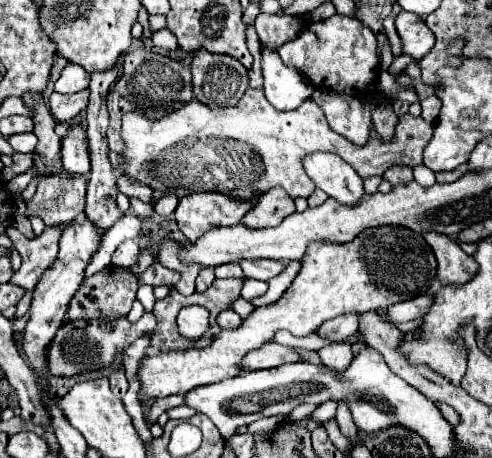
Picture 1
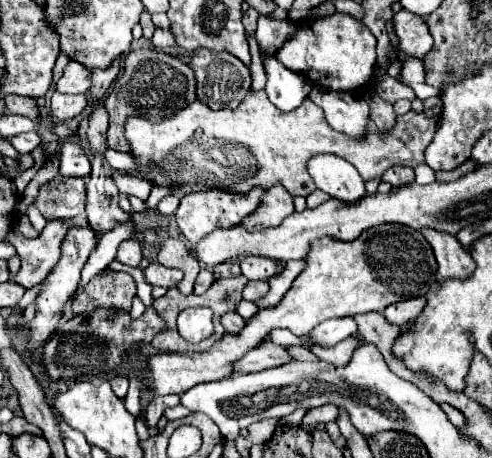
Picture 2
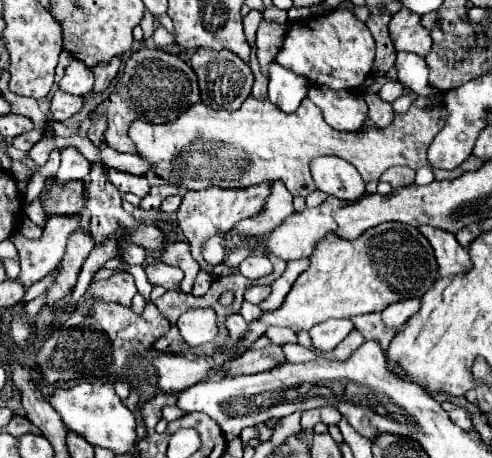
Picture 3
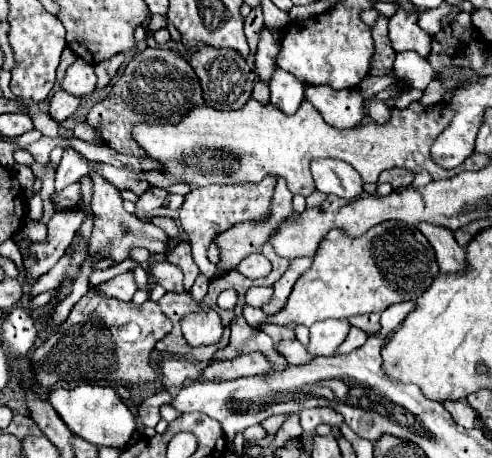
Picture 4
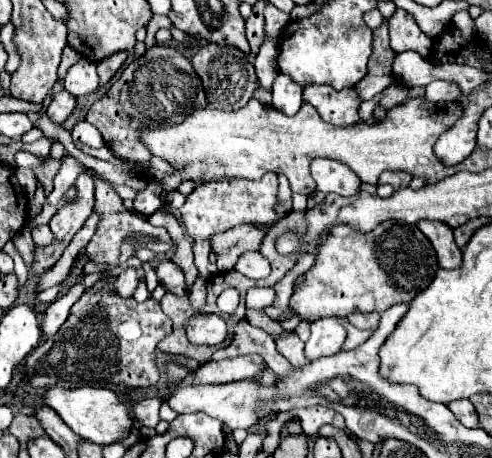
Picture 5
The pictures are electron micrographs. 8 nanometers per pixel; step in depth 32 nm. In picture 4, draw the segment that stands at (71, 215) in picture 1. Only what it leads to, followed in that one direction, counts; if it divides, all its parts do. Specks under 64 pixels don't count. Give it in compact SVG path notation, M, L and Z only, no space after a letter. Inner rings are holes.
M70 184L58 198L56 198L56 206L58 208L72 208L80 204L80 186L78 184Z

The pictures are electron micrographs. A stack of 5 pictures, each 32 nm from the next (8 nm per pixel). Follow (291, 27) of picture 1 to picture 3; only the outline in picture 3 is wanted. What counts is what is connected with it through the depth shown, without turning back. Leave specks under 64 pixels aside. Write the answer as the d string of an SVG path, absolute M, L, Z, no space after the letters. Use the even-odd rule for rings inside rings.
M262 20L260 28L258 28L258 38L256 38L256 46L258 46L258 64L264 76L268 76L268 64L272 64L272 60L276 58L276 52L282 46L282 40L288 32L288 24L280 26L280 24L270 24L266 20Z

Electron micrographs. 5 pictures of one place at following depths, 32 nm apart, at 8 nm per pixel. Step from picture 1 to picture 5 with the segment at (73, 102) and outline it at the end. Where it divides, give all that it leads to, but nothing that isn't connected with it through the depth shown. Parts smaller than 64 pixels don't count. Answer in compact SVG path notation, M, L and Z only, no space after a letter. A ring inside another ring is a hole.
M66 90L56 92L54 100L52 100L50 106L46 108L46 116L48 116L54 124L62 124L62 122L70 116L70 112L74 110L74 106L76 106L76 100L74 100Z

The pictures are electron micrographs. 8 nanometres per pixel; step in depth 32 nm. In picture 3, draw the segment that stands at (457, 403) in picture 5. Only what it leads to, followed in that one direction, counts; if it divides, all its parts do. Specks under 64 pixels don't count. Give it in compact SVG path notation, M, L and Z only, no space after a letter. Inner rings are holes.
M442 404L442 406L444 406L444 410L450 410L450 418L452 418L454 424L458 424L464 430L472 428L472 416L468 414L468 410L464 410L456 404Z

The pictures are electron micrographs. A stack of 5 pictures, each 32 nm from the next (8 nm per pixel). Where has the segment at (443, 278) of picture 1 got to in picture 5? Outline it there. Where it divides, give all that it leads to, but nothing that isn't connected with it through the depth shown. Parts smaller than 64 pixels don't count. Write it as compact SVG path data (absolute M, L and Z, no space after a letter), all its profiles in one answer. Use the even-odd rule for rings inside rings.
M420 220L418 228L432 242L442 268L450 270L450 268L460 266L462 250L456 246L454 236L452 236L452 228L448 228L448 224L438 224L438 220Z

